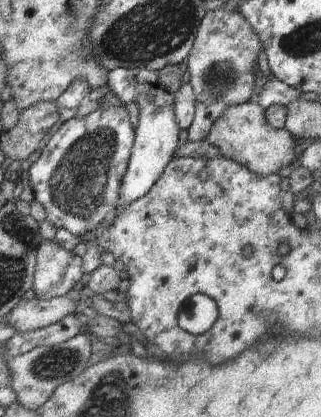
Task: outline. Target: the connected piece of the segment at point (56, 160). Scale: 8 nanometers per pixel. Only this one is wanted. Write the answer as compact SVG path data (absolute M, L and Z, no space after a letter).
M122 103L57 126L32 160L28 179L23 182L32 188L34 199L43 206L45 220L56 229L64 228L82 237L112 217L134 140L135 130Z

